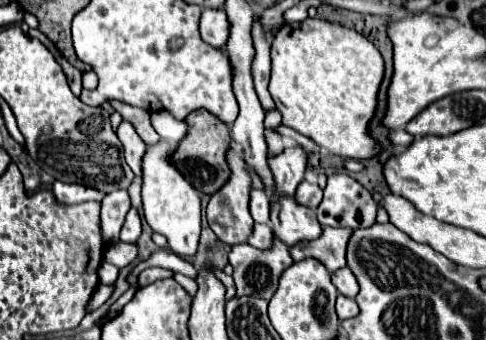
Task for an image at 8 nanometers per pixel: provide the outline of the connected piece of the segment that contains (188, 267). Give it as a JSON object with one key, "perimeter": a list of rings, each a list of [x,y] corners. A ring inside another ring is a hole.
{"perimeter":[[[160,249],[151,255],[147,261],[142,261],[133,269],[127,277],[129,284],[134,285],[137,282],[137,275],[147,267],[161,267],[169,269],[175,273],[181,273],[192,279],[195,279],[198,274],[198,270],[193,264],[181,259],[166,249]]]}

